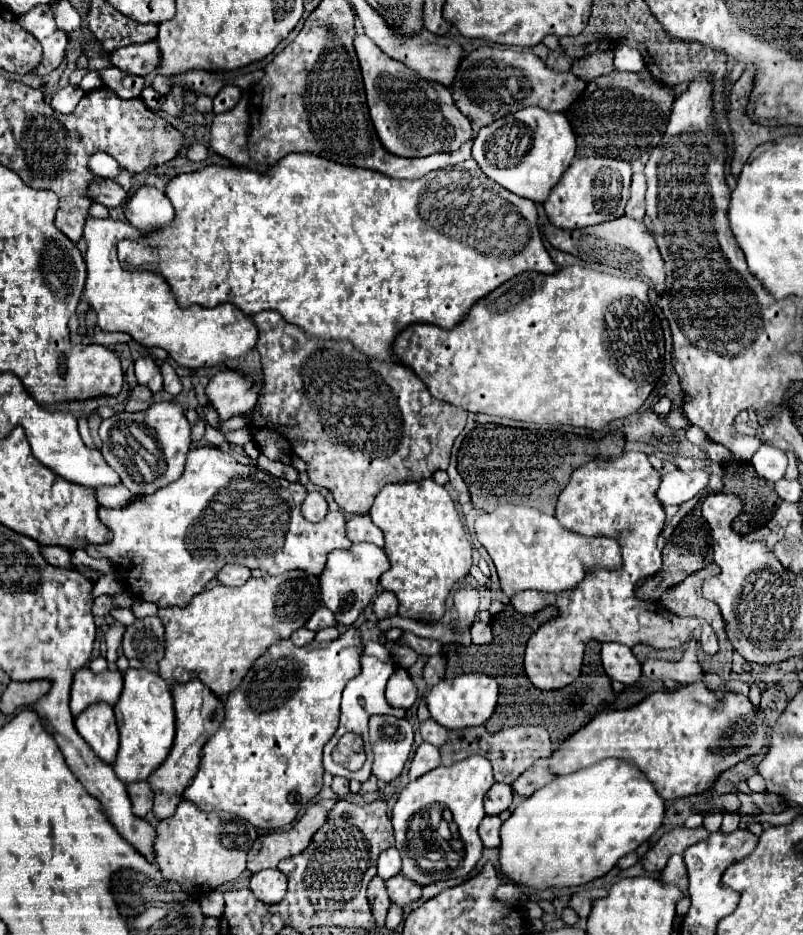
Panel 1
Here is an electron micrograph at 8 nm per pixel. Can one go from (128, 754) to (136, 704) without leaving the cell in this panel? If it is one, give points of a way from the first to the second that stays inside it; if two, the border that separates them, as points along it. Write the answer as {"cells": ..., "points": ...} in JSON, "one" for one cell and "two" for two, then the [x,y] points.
{"cells":"one","points":[[129,747]]}

